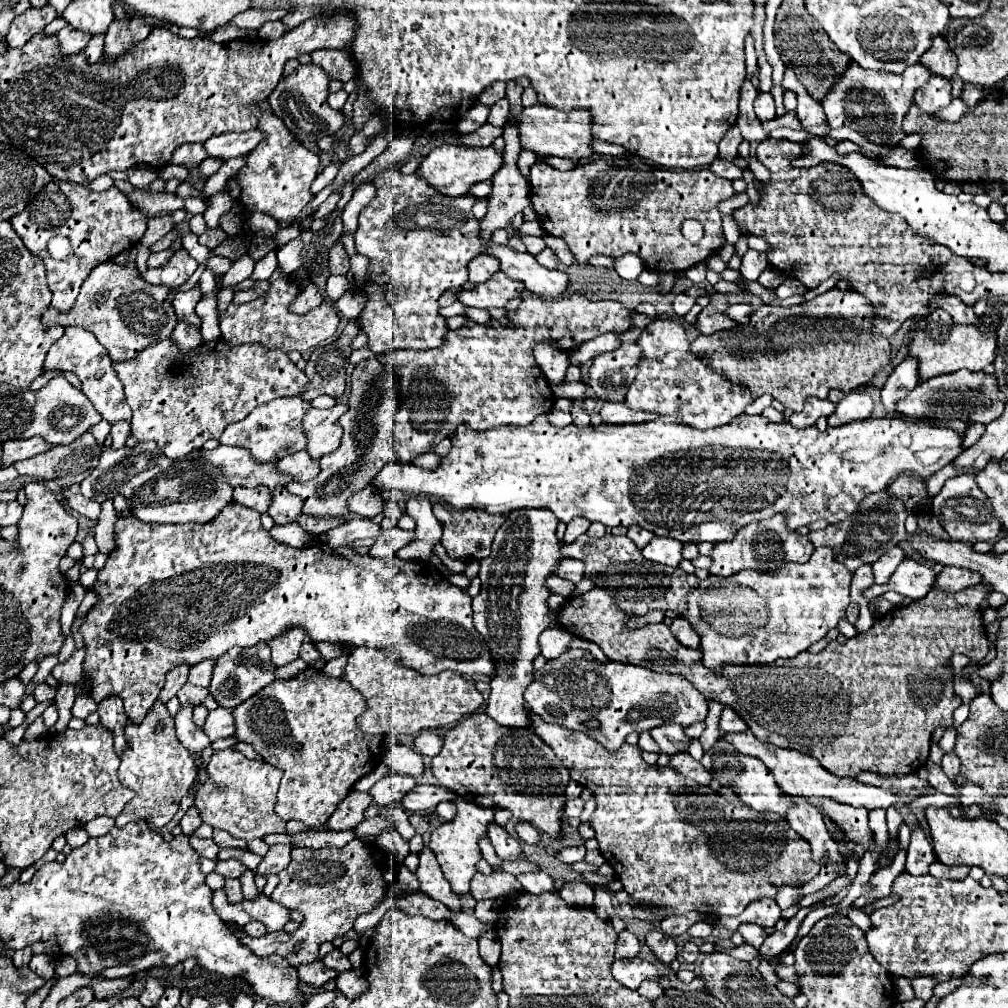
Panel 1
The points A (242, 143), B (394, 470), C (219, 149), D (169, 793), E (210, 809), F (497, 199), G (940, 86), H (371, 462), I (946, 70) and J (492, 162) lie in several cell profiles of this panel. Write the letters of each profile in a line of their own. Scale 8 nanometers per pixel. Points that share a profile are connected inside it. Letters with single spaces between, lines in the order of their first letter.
A C
B
D
E
F
G
H
I
J

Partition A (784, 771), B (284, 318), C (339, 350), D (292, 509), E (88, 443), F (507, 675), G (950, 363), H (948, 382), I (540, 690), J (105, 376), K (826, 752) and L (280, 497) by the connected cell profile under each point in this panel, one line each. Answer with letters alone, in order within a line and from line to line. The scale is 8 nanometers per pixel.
A
B
C
D L
E
F
G
H
I
J
K

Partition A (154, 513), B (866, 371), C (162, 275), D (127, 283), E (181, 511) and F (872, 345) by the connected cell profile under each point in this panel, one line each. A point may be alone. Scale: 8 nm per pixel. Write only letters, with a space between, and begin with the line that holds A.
A E
B F
C
D

